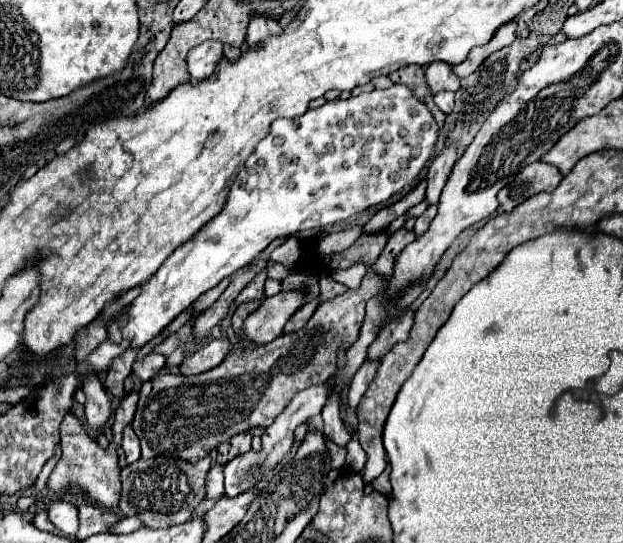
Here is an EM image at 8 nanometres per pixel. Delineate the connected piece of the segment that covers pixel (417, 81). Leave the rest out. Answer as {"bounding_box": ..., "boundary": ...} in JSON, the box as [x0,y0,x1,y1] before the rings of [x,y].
{"bounding_box":[389,65,445,127],"boundary":[[[413,65],[413,67],[403,67],[403,69],[395,71],[395,73],[391,73],[389,79],[391,79],[393,83],[401,83],[401,85],[411,87],[413,93],[429,107],[429,111],[433,113],[433,117],[435,117],[435,121],[439,123],[439,127],[445,123],[445,113],[439,111],[439,107],[435,107],[433,95],[431,95],[431,91],[429,91],[427,83],[425,83],[425,71],[423,71],[423,67],[417,67],[417,65]]]}

